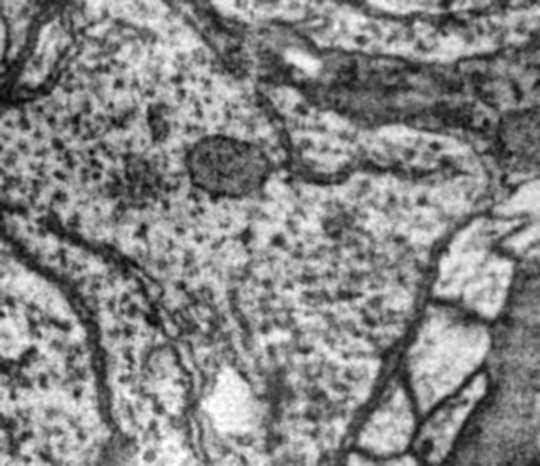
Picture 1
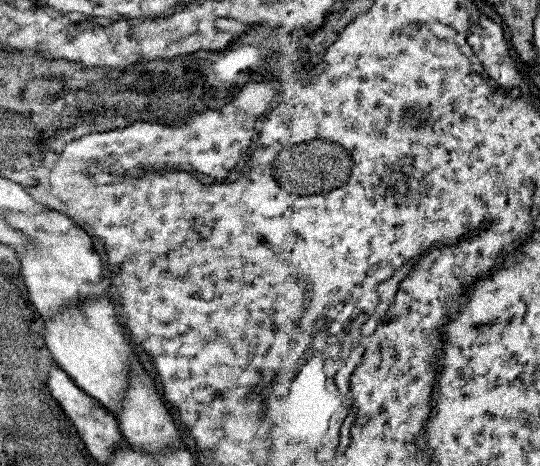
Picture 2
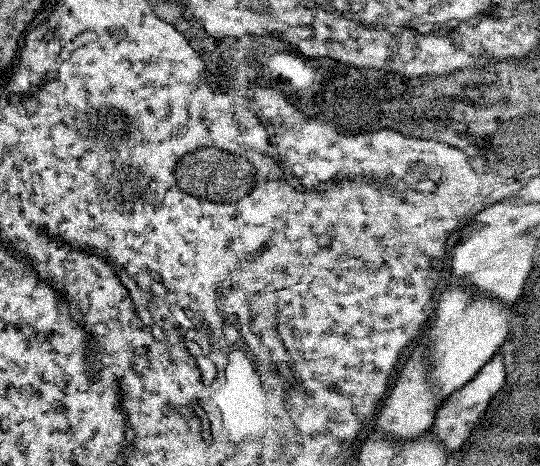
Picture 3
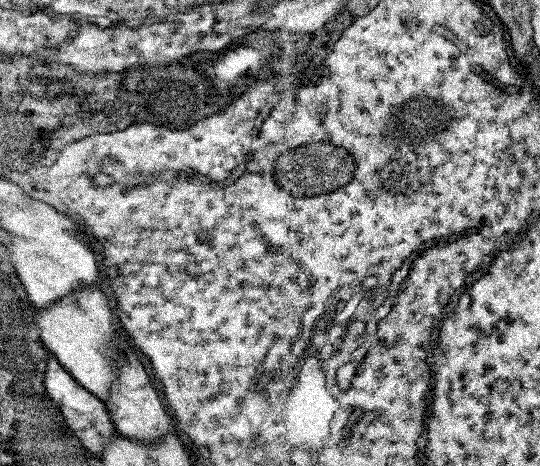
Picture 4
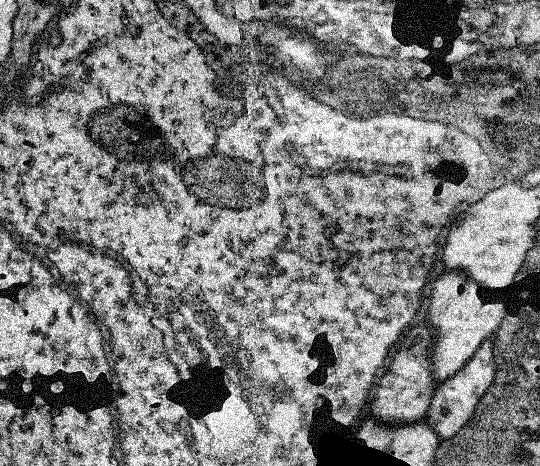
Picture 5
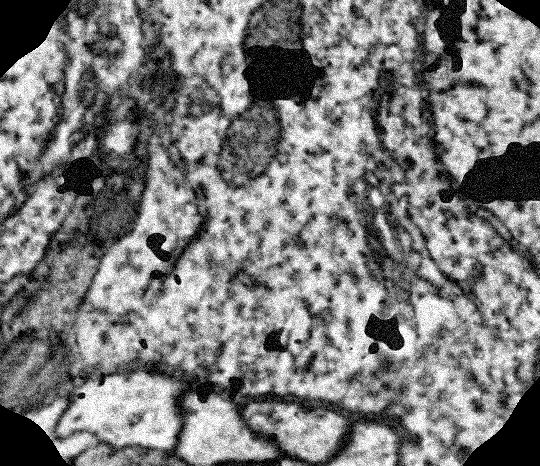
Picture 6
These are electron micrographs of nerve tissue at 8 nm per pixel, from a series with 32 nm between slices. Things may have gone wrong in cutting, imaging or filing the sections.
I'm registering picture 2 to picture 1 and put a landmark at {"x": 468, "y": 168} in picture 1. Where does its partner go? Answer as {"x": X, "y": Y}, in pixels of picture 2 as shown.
{"x": 71, "y": 168}

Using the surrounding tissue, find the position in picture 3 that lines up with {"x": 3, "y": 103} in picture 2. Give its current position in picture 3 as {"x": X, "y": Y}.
{"x": 525, "y": 110}

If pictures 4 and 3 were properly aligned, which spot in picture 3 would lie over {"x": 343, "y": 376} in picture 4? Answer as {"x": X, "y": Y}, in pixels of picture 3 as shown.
{"x": 207, "y": 369}

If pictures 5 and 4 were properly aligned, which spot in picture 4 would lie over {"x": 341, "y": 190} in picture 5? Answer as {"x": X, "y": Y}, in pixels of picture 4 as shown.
{"x": 196, "y": 202}

